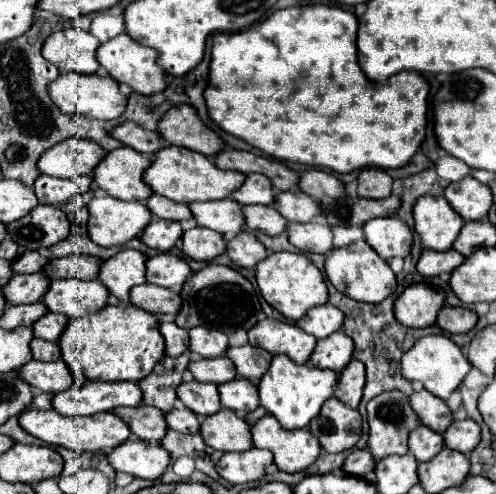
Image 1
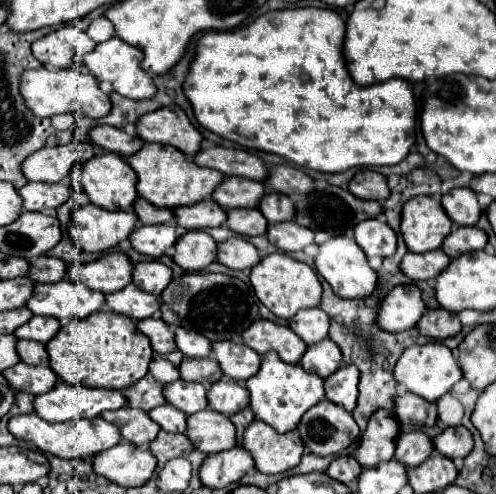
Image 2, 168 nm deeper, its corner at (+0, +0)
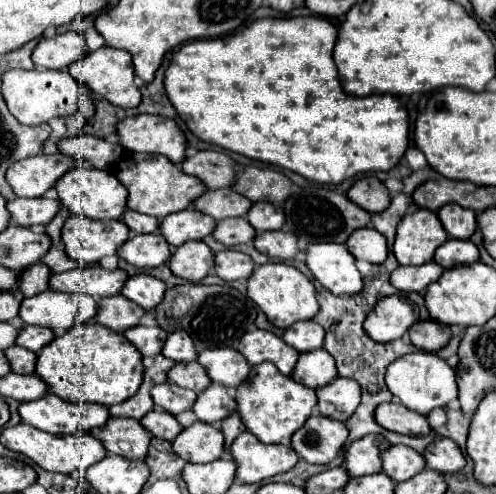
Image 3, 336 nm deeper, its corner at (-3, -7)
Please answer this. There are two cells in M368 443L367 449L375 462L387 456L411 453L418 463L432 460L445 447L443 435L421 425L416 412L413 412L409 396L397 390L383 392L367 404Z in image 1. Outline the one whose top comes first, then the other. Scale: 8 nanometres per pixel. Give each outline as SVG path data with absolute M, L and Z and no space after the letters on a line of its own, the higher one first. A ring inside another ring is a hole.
M397 390L383 392L367 404L368 443L367 449L375 462L387 456L409 454L408 437L414 428L421 425L416 412L413 412L409 396Z
M423 425L414 428L408 437L409 453L418 463L432 460L444 447L443 435Z

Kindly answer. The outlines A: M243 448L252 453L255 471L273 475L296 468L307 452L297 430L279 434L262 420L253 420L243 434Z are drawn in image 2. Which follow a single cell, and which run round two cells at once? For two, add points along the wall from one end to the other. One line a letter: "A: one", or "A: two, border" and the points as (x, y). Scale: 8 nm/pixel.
A: one

